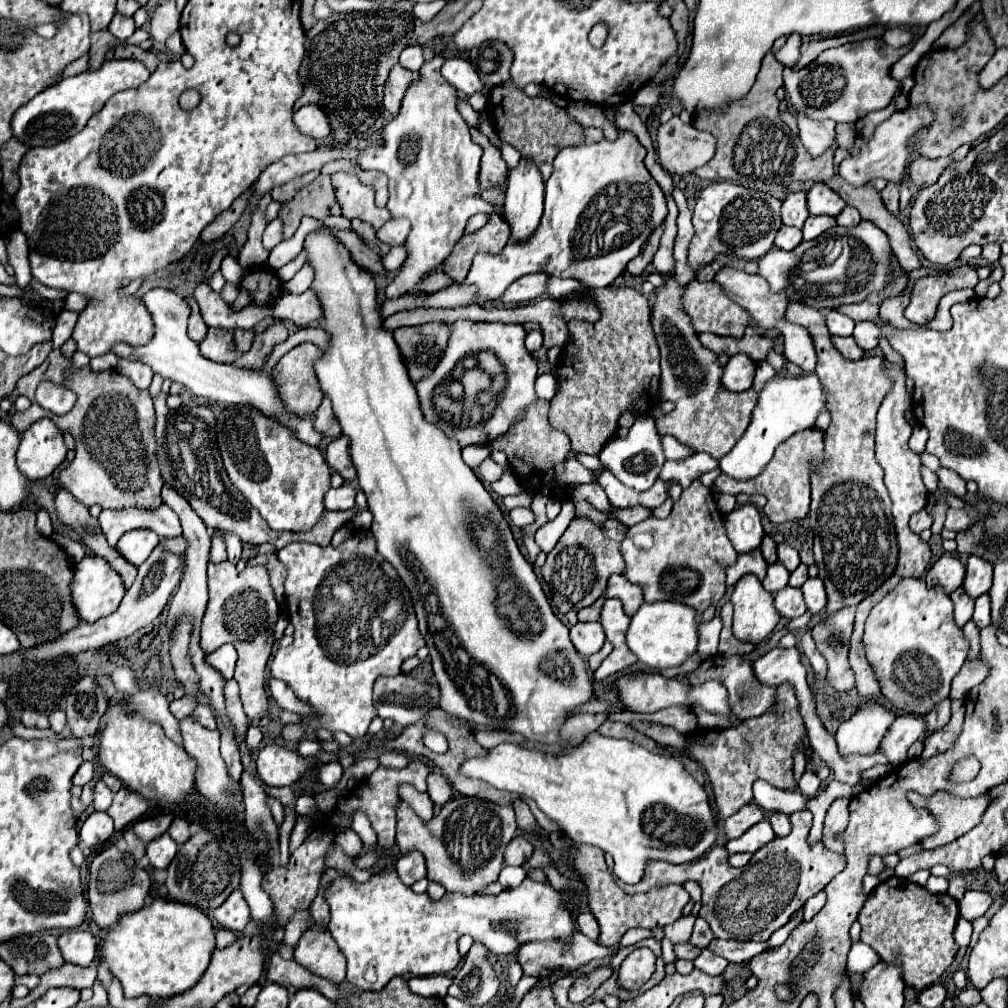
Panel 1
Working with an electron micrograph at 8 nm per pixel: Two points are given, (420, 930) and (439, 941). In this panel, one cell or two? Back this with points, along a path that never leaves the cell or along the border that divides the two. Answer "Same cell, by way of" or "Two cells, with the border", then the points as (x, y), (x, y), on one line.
Same cell, by way of (426, 945)

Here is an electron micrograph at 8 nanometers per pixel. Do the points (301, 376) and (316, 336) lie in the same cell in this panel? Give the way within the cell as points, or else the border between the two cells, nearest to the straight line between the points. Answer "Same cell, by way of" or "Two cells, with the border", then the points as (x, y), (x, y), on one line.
Two cells, with the border (267, 370), (277, 365), (277, 362), (289, 350), (305, 342), (318, 346), (322, 351)

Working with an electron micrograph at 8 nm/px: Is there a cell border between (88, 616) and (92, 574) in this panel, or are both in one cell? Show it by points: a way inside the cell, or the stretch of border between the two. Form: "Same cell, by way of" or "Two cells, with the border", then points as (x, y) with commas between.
Same cell, by way of (92, 595)

